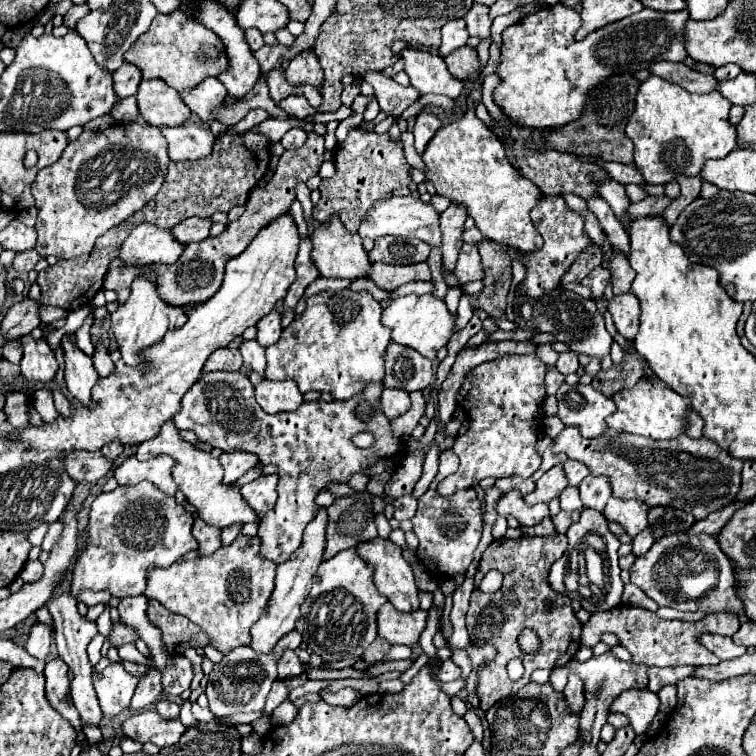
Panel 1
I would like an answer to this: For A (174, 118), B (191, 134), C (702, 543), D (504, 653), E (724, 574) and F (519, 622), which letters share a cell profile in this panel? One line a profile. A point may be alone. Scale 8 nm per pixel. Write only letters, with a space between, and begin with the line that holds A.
A
B
C E
D F

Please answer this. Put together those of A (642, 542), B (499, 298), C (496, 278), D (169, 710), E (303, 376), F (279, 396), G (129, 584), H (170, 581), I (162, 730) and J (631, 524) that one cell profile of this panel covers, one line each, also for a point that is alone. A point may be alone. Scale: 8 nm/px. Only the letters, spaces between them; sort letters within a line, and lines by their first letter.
A
B C
D
E
F
G
H
I
J

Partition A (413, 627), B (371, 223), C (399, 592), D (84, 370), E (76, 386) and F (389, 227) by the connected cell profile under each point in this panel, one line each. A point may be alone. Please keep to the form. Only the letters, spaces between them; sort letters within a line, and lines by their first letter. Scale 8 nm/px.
A
B F
C
D E

